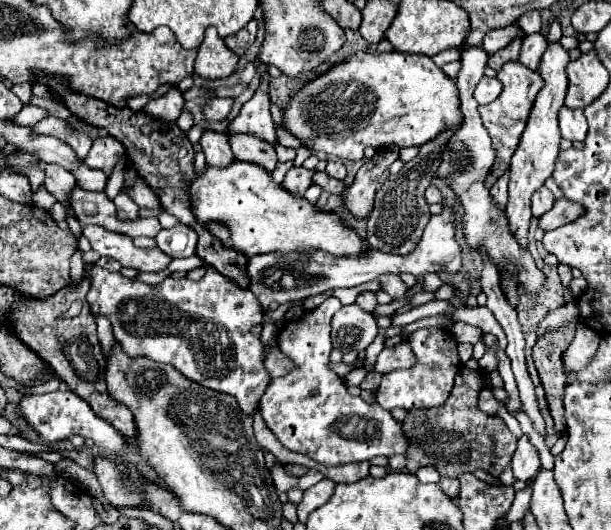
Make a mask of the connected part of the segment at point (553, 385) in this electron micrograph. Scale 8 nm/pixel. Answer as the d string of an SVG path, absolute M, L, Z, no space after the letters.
M577 321L565 323L565 327L559 327L557 331L547 331L545 335L537 337L537 343L533 347L533 359L535 367L541 377L541 385L545 389L545 399L549 403L551 417L555 421L557 435L565 435L567 423L565 423L565 409L563 409L563 393L567 387L567 375L563 369L561 355L571 345L577 331Z

